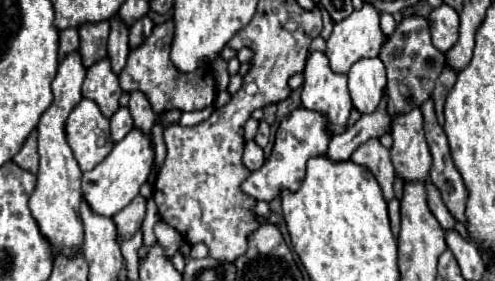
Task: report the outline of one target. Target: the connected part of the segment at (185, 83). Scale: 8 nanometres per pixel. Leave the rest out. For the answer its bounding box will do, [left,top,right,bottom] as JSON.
[119,20,217,114]

